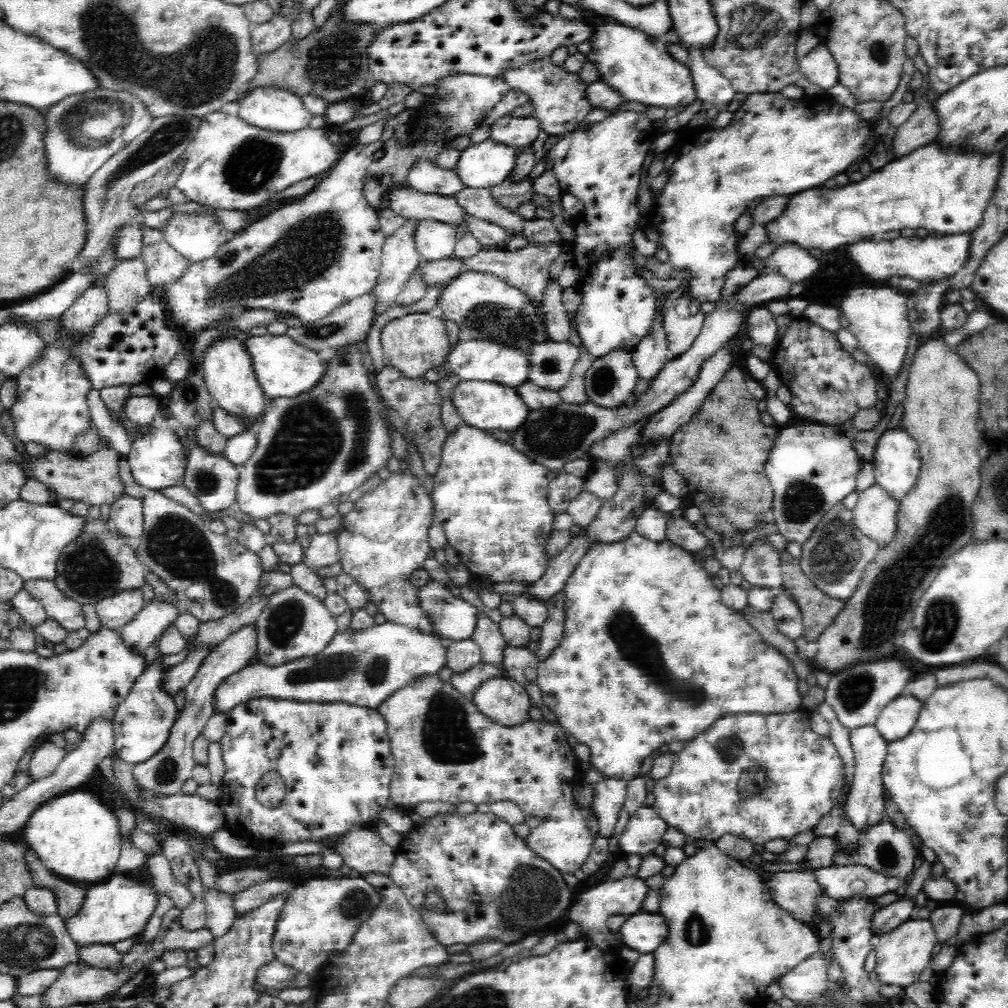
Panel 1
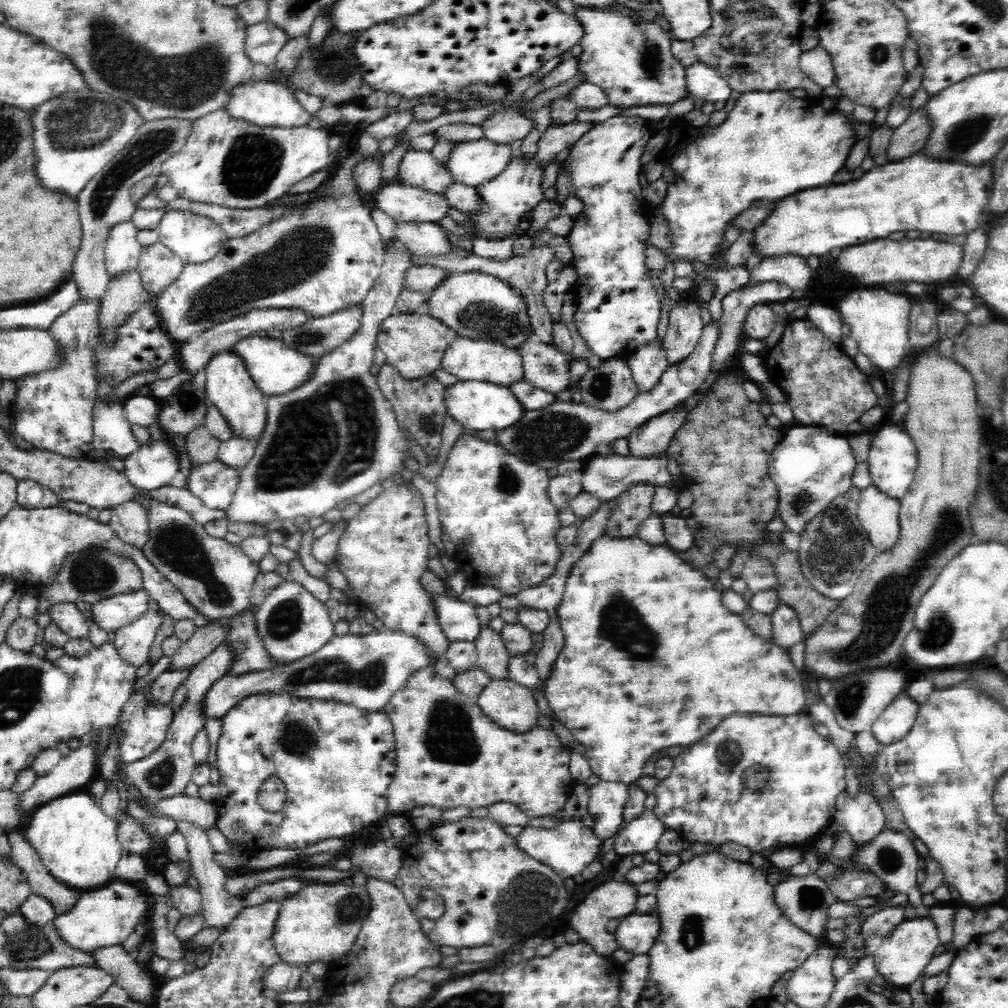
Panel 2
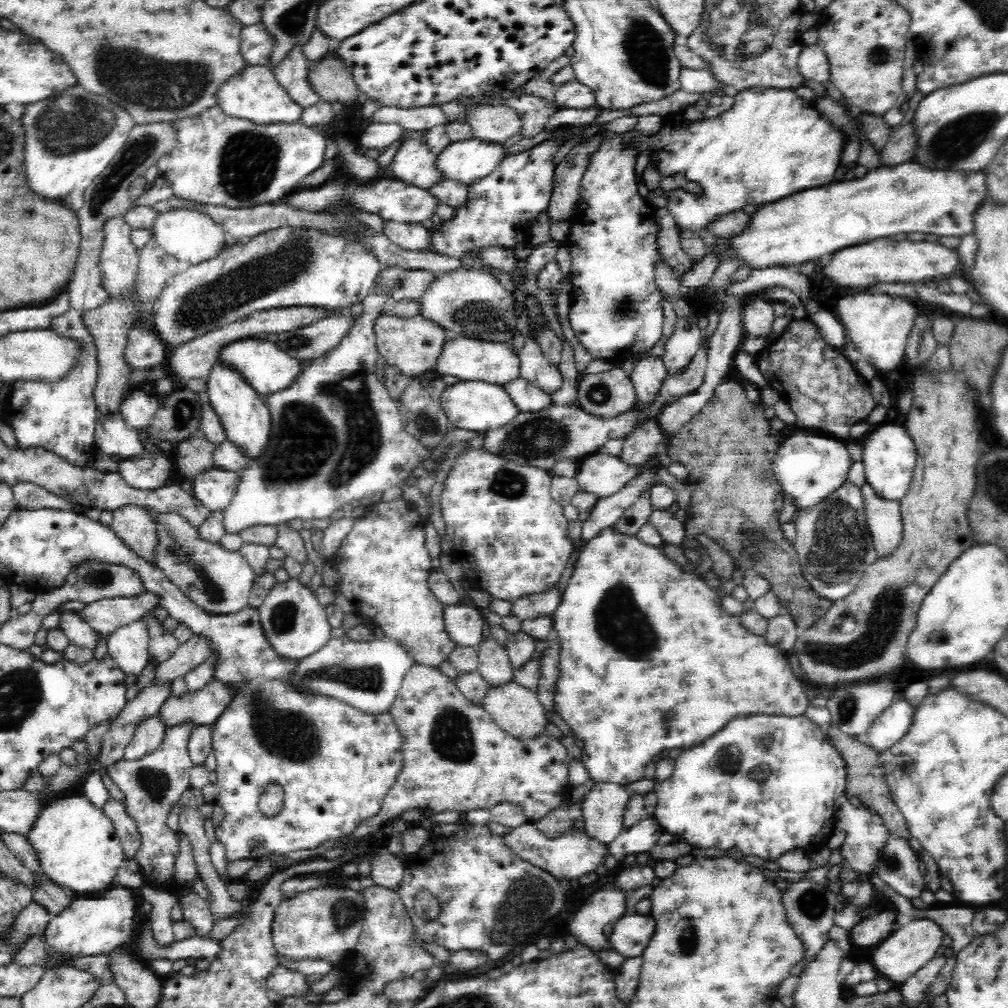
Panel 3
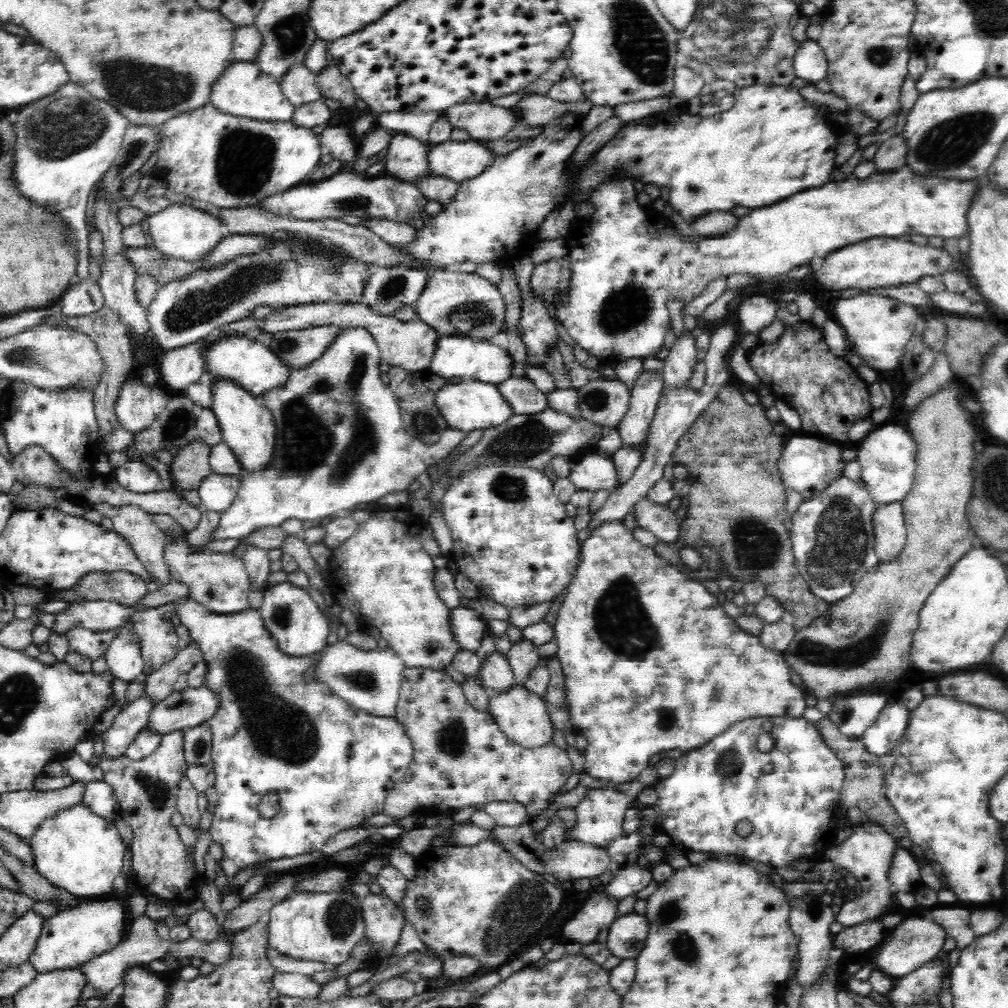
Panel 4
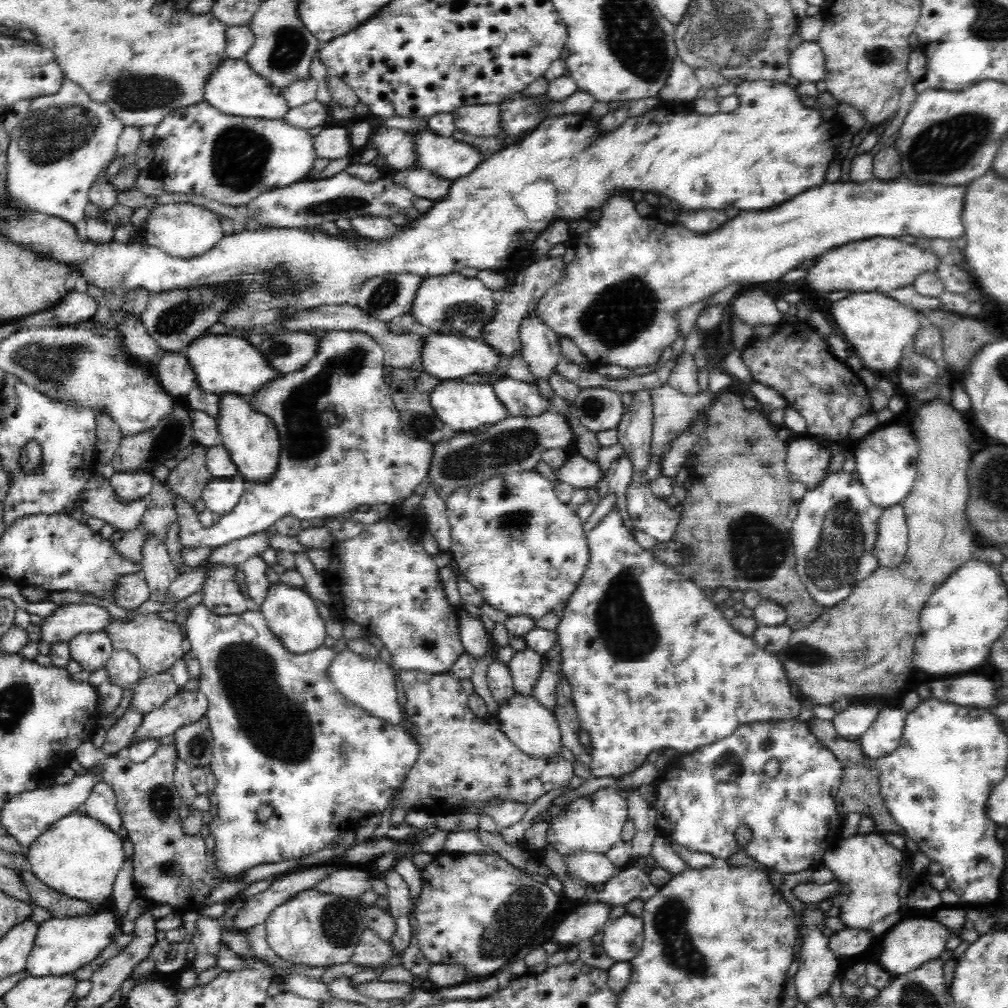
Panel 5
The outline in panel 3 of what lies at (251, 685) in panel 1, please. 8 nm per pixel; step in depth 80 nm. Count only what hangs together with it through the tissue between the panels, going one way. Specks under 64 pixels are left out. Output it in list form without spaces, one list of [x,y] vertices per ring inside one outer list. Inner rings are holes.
[[[343,635],[331,639],[314,654],[300,659],[293,670],[291,684],[297,690],[336,698],[366,714],[384,714],[389,712],[390,705],[395,701],[404,683],[404,674],[414,666],[407,650],[395,640],[384,637],[372,642],[355,642]],[[213,678],[196,692],[186,690],[180,696],[170,694],[158,708],[156,715],[164,722],[164,730],[172,725],[188,722],[192,722],[194,726],[212,726],[214,720],[228,706],[230,696],[232,689]]]

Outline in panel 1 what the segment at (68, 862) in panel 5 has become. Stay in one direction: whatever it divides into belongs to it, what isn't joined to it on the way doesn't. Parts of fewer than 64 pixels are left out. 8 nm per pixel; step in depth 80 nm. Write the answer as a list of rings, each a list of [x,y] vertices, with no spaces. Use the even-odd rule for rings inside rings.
[[[82,789],[56,795],[42,803],[26,821],[22,832],[29,848],[56,876],[72,884],[83,886],[102,882],[115,873],[122,846],[121,825],[106,804],[94,793]]]

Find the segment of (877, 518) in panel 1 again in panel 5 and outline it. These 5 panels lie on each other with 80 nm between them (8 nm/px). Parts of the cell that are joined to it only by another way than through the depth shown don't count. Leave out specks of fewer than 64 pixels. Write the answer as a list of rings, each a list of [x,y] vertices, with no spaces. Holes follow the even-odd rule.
[[[903,504],[884,508],[878,525],[878,538],[875,542],[878,563],[880,567],[896,568],[904,562],[909,545],[909,531]]]

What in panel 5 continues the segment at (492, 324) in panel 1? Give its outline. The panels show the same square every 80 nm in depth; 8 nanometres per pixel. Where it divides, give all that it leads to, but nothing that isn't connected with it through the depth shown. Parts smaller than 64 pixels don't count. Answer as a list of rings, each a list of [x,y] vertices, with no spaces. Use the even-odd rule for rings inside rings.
[[[461,273],[422,277],[412,300],[410,315],[427,332],[480,339],[480,330],[495,314],[495,298],[496,294],[487,290],[478,277],[466,278]]]

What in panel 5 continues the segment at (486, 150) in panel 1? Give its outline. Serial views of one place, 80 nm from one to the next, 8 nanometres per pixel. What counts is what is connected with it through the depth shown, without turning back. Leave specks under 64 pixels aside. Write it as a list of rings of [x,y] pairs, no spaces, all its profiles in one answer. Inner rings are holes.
[[[430,128],[410,132],[417,155],[417,165],[440,178],[454,181],[472,172],[484,157],[457,136],[438,136]]]

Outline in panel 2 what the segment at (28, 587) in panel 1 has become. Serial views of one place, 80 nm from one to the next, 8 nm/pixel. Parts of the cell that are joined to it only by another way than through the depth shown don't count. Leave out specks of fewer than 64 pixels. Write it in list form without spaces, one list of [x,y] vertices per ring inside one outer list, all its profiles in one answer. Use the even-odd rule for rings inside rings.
[[[74,603],[55,604],[48,612],[55,623],[70,640],[89,638],[89,624],[86,617],[74,607]]]

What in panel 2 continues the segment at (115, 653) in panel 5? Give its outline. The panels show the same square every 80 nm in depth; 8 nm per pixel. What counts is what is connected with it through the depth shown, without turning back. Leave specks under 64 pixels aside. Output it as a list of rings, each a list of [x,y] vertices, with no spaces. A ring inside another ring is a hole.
[[[148,610],[138,620],[120,628],[110,638],[118,653],[132,666],[140,668],[148,662],[148,650],[162,621],[162,616]]]

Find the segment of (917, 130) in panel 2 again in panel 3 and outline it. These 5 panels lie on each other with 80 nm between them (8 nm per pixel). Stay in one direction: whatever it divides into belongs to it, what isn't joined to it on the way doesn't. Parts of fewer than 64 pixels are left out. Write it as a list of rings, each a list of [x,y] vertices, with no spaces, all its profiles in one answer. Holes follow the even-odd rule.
[[[912,122],[893,132],[888,139],[879,153],[879,166],[891,167],[912,160],[916,149],[916,135]]]

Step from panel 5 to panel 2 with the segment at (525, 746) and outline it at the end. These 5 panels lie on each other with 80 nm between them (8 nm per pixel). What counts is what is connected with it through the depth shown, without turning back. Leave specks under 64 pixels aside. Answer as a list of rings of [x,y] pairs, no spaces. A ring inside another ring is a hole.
[[[513,680],[490,681],[476,698],[483,714],[509,731],[532,731],[538,726],[539,706],[532,691]]]

